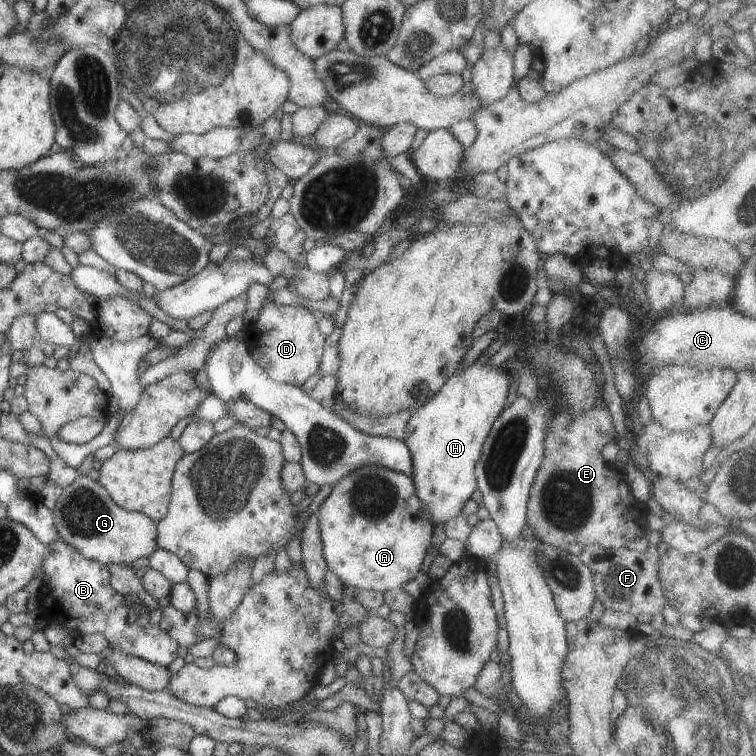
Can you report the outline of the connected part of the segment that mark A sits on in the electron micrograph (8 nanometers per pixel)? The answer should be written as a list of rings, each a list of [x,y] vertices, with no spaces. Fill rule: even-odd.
[[[364,464],[333,485],[330,496],[318,510],[320,539],[327,568],[338,577],[344,587],[365,589],[378,593],[400,590],[414,580],[430,548],[433,526],[421,514],[421,503],[415,494],[413,479],[378,464]]]

